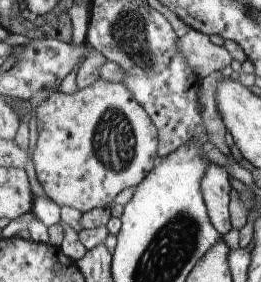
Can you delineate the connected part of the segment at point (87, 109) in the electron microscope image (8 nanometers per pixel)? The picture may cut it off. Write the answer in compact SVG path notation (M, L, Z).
M104 79L98 80L94 85L90 87L79 90L73 94L64 94L62 92L55 92L52 94L46 101L40 103L40 107L36 109L35 122L37 119L37 125L39 126L39 133L36 135L35 142L36 147L34 147L34 153L28 152L30 156L32 154L32 161L34 161L36 176L44 192L58 205L64 206L68 205L69 207L74 207L80 212L87 212L96 207L110 207L110 203L118 197L118 193L122 193L124 189L128 187L137 187L142 183L142 180L153 171L157 165L156 157L161 157L159 153L159 131L157 125L154 123L153 118L150 117L150 114L144 109L144 106L137 100L137 97L124 85L123 83L112 83L112 81L106 81Z

